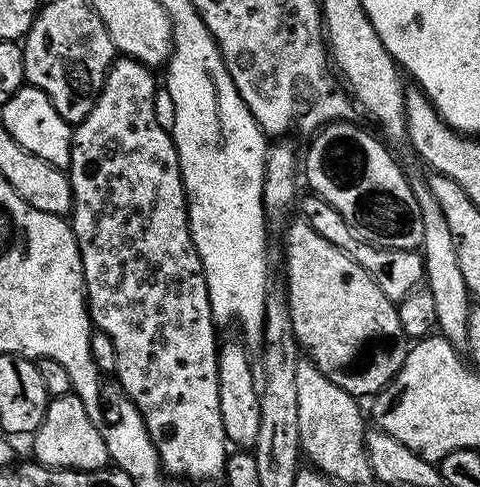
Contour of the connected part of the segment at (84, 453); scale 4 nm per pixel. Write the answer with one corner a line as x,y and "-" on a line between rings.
72,392
58,398
50,397
43,424
39,424
31,442
32,457
52,470
104,470
110,465
107,443
103,436
99,436
99,428
91,424
91,416
87,416
83,400

